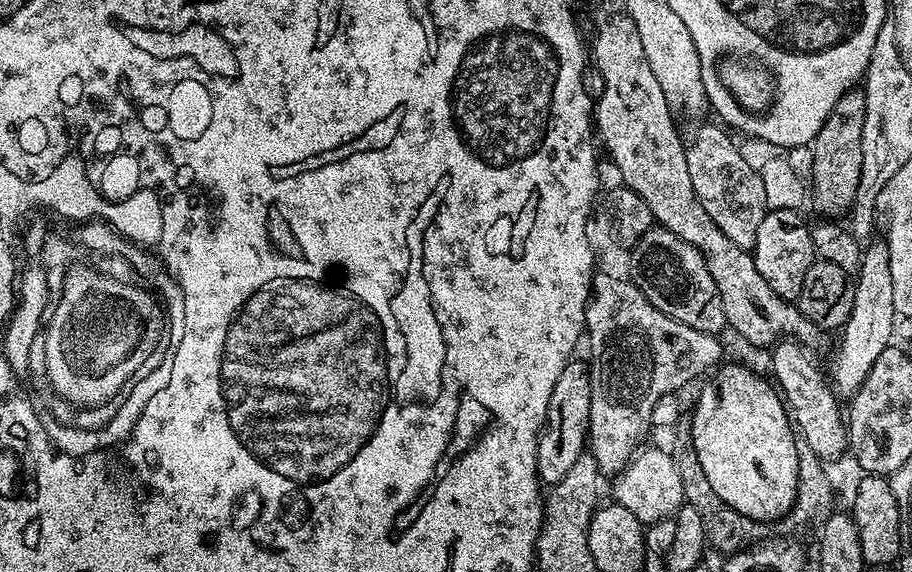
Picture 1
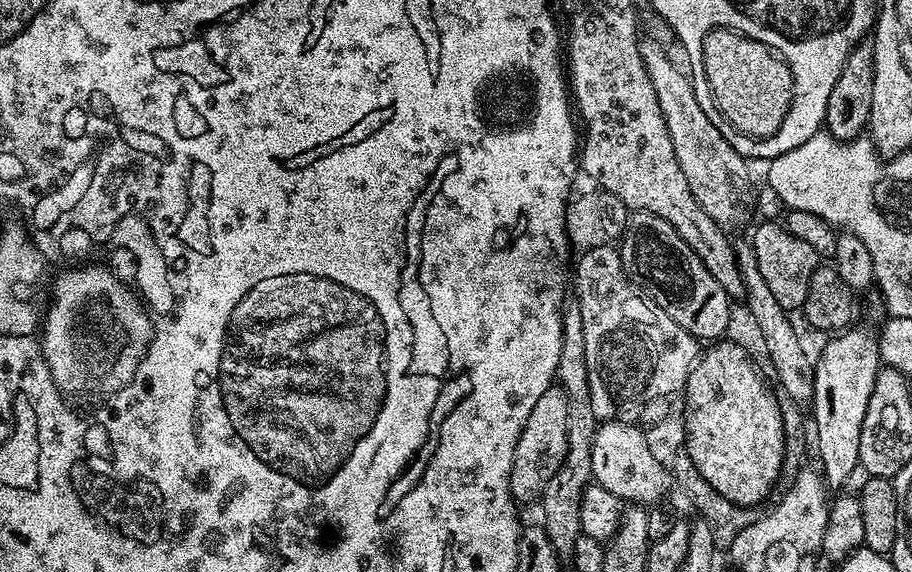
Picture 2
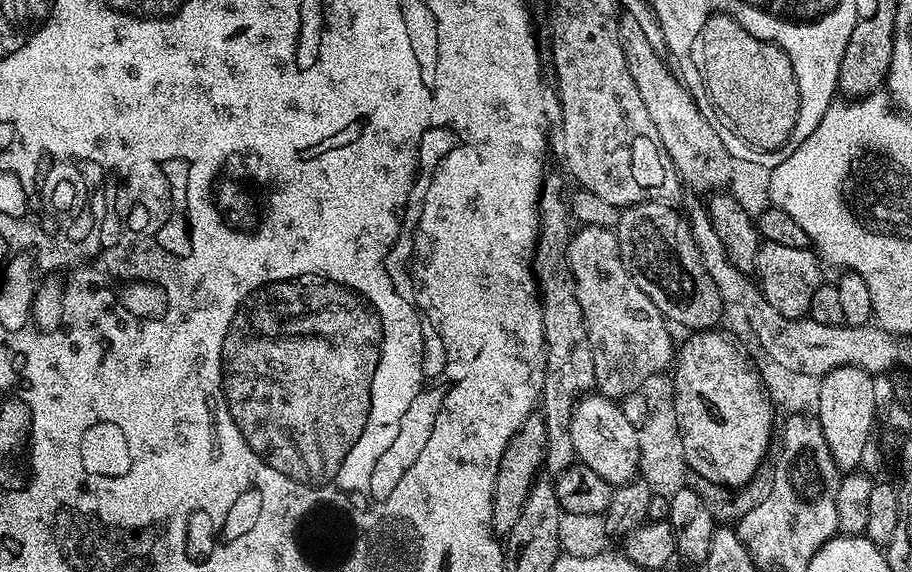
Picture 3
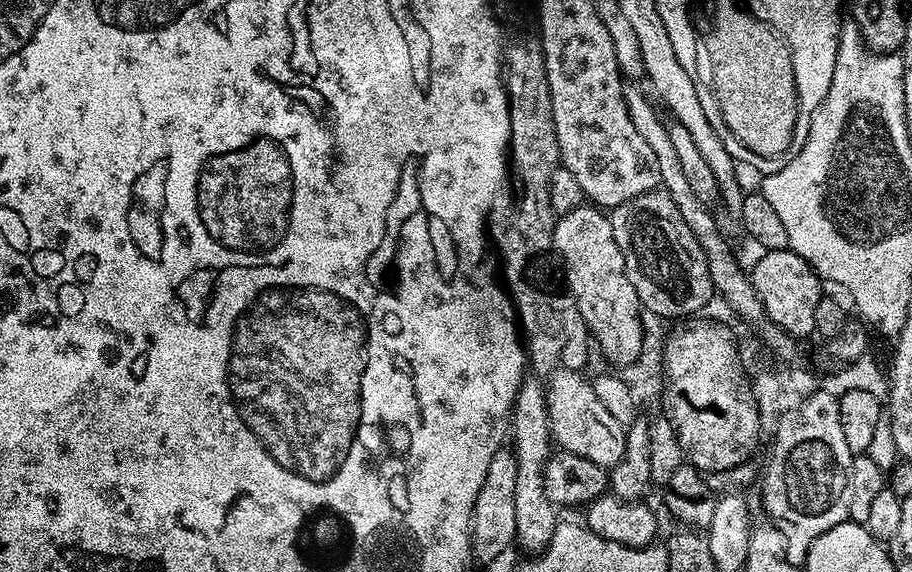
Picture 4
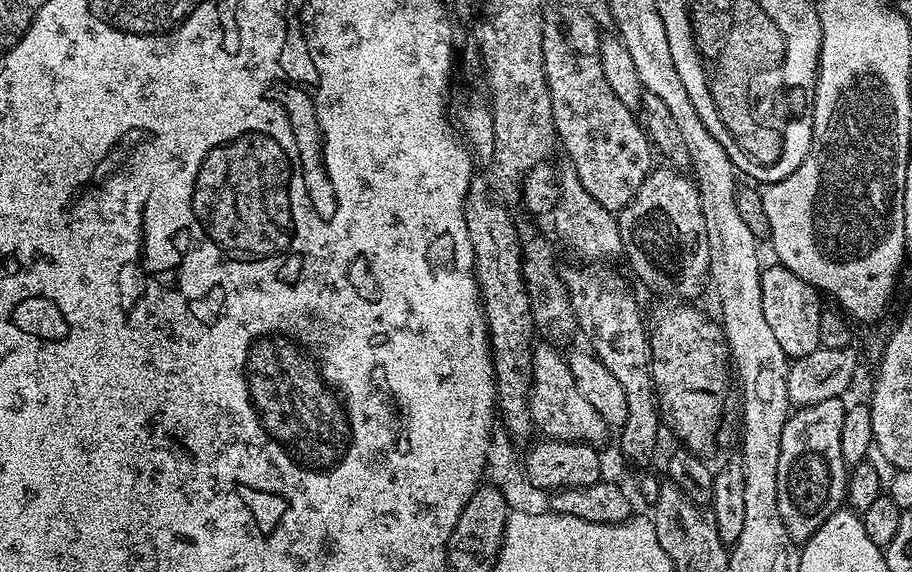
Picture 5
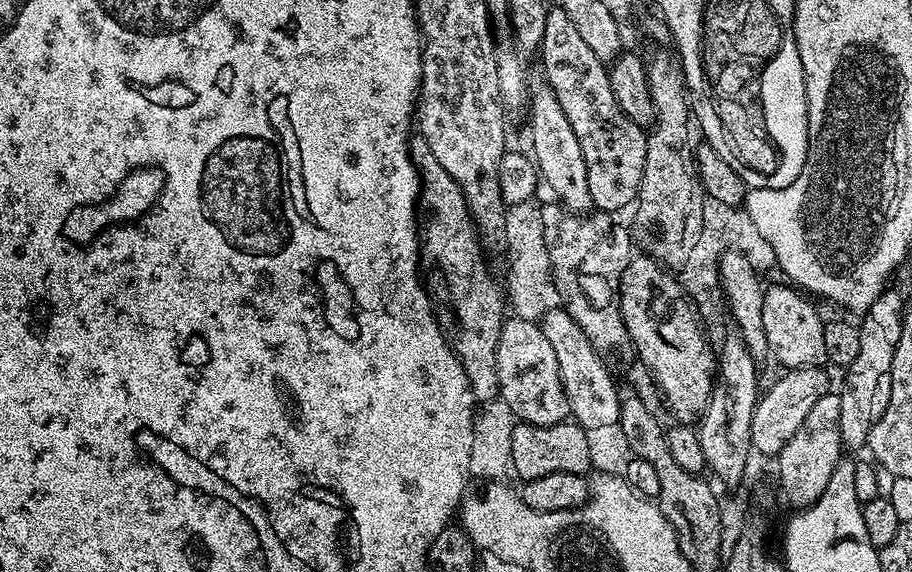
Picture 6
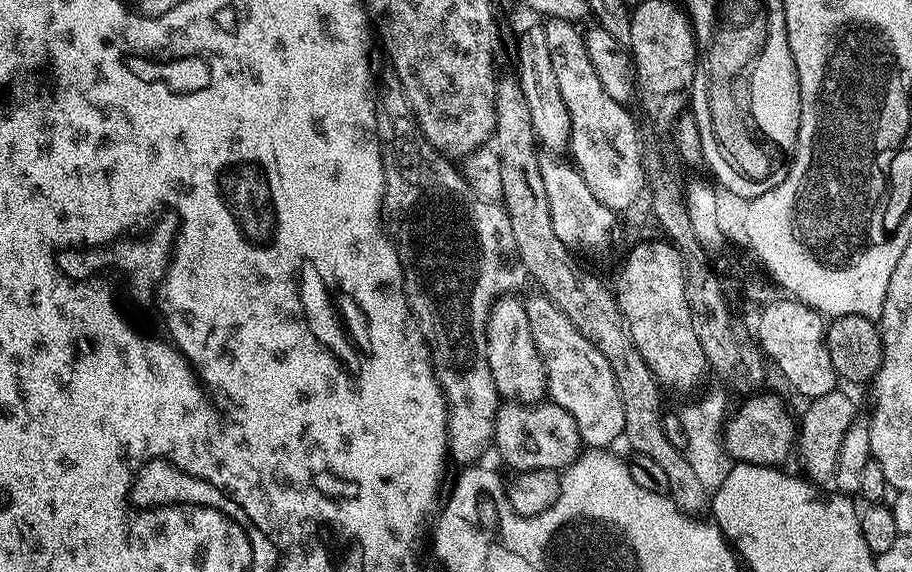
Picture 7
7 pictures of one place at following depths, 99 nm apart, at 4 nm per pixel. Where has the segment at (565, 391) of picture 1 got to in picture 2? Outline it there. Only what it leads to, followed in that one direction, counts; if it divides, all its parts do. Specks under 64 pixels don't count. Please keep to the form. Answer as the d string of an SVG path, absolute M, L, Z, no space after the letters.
M553 386L546 390L546 394L542 394L542 398L538 398L534 410L530 410L530 418L526 418L526 426L514 450L514 462L510 470L510 490L512 499L517 505L532 504L535 500L537 503L543 497L550 478L554 478L558 466L564 461L564 454L568 449L566 442L567 409L568 399L564 397L564 392L560 387Z

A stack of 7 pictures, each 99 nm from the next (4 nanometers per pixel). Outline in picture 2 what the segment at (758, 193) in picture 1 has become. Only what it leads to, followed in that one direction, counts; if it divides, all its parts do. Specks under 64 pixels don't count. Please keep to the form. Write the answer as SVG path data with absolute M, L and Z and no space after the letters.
M644 38L640 42L640 53L646 74L650 74L650 82L658 94L658 106L662 106L662 118L666 122L670 142L674 142L678 166L682 166L682 174L686 174L686 186L690 186L690 194L694 194L698 206L702 206L702 210L706 210L720 228L733 230L744 228L748 223L751 225L752 212L754 216L757 211L757 193L754 188L752 192L748 164L736 153L737 145L725 135L707 107L694 94L689 73L672 62L664 53L664 47L661 41Z

